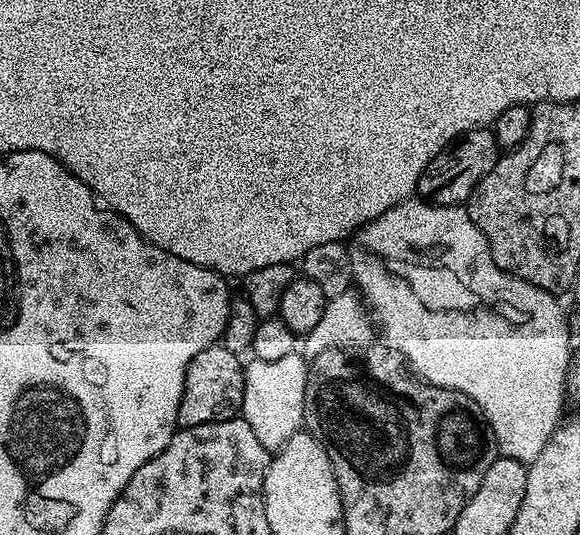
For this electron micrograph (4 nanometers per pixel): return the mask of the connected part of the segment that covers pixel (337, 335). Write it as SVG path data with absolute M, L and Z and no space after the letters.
M351 291L344 295L336 295L327 300L324 307L324 315L312 331L304 334L300 341L300 352L292 355L284 355L284 359L272 359L271 361L247 360L244 365L246 382L244 383L244 399L242 400L243 421L252 427L256 439L264 443L264 447L271 451L277 451L286 444L287 439L293 433L303 428L302 412L304 411L304 399L306 398L306 378L308 376L308 361L301 357L316 359L327 349L341 350L342 345L354 345L362 341L370 333L370 325L362 314L362 301Z

